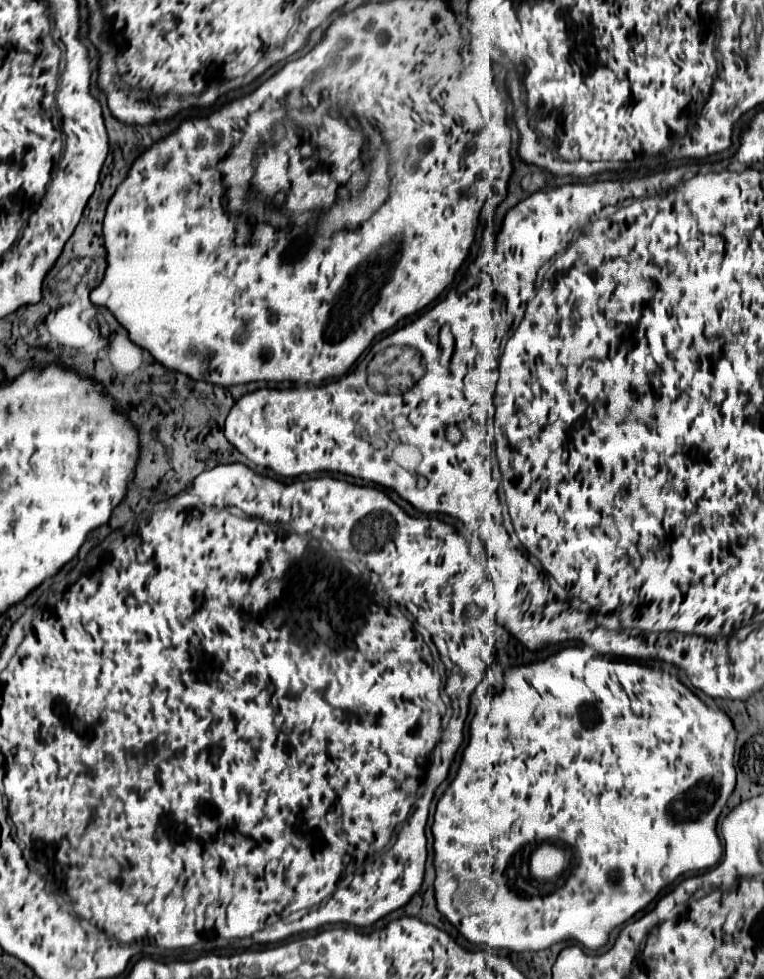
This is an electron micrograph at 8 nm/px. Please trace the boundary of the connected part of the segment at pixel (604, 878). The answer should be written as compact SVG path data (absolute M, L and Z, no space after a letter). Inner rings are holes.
M588 646L569 647L569 649L561 649L559 653L551 655L549 659L541 661L541 663L533 663L533 665L520 665L513 666L503 673L503 684L498 686L498 679L496 674L493 674L494 668L489 667L485 675L485 679L477 686L474 692L485 692L485 696L479 701L476 709L476 713L471 721L471 731L469 731L469 743L463 751L461 759L461 767L459 767L459 773L455 775L455 779L449 783L447 791L443 793L443 797L439 799L437 803L437 811L435 811L435 821L433 821L433 837L435 837L435 871L437 871L437 879L435 879L435 899L437 899L437 909L459 929L459 933L475 943L475 945L489 945L492 949L511 949L511 951L539 951L539 949L547 949L551 947L553 943L559 943L563 939L577 939L577 943L581 943L583 947L595 951L599 947L605 945L609 933L613 927L629 921L637 911L645 909L649 905L649 901L653 901L659 891L665 887L665 885L671 885L679 875L683 873L689 873L689 871L701 871L701 869L709 869L713 865L717 865L717 861L721 859L721 843L717 839L717 833L715 833L715 823L717 823L717 817L727 801L727 797L731 795L733 787L735 787L735 767L733 767L733 751L735 751L735 729L733 729L733 723L731 719L719 711L719 709L709 709L699 697L695 697L679 679L675 679L671 673L665 673L663 669L659 667L643 667L643 665L637 665L637 663L625 663L624 660L611 659L606 656L598 656ZM545 841L559 841L561 845L567 845L573 849L573 861L571 861L571 869L567 873L563 873L561 877L557 877L555 881L547 883L547 881L541 881L537 877L531 875L529 871L529 855L533 851L535 845L539 843L545 843Z

